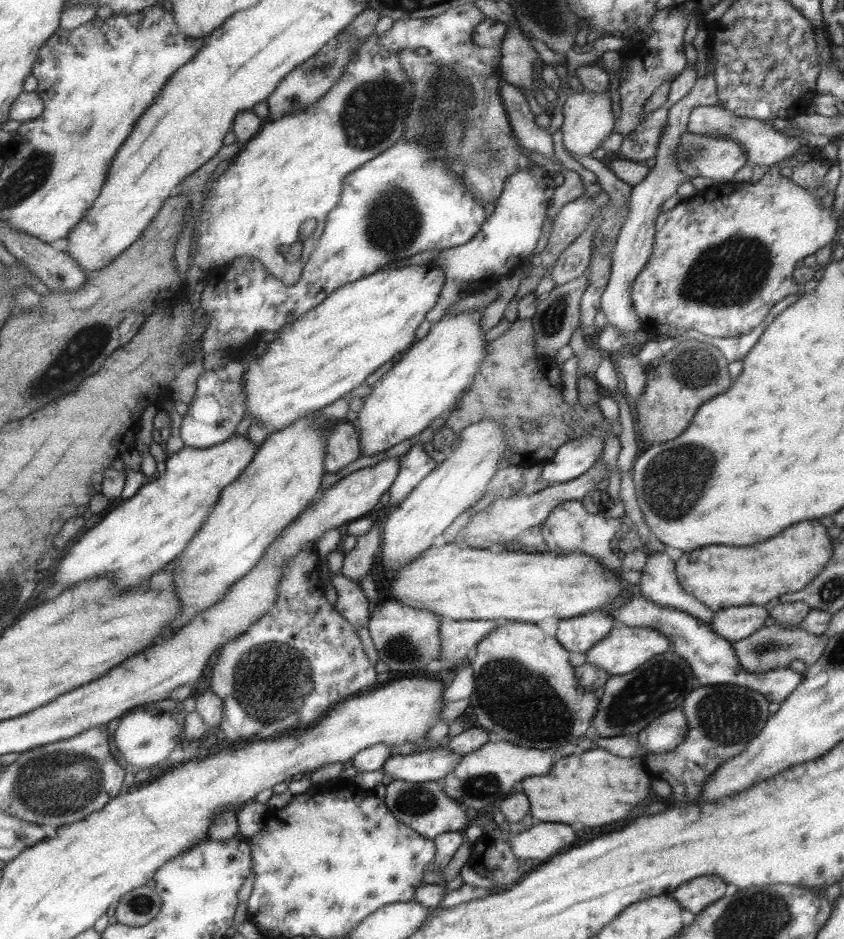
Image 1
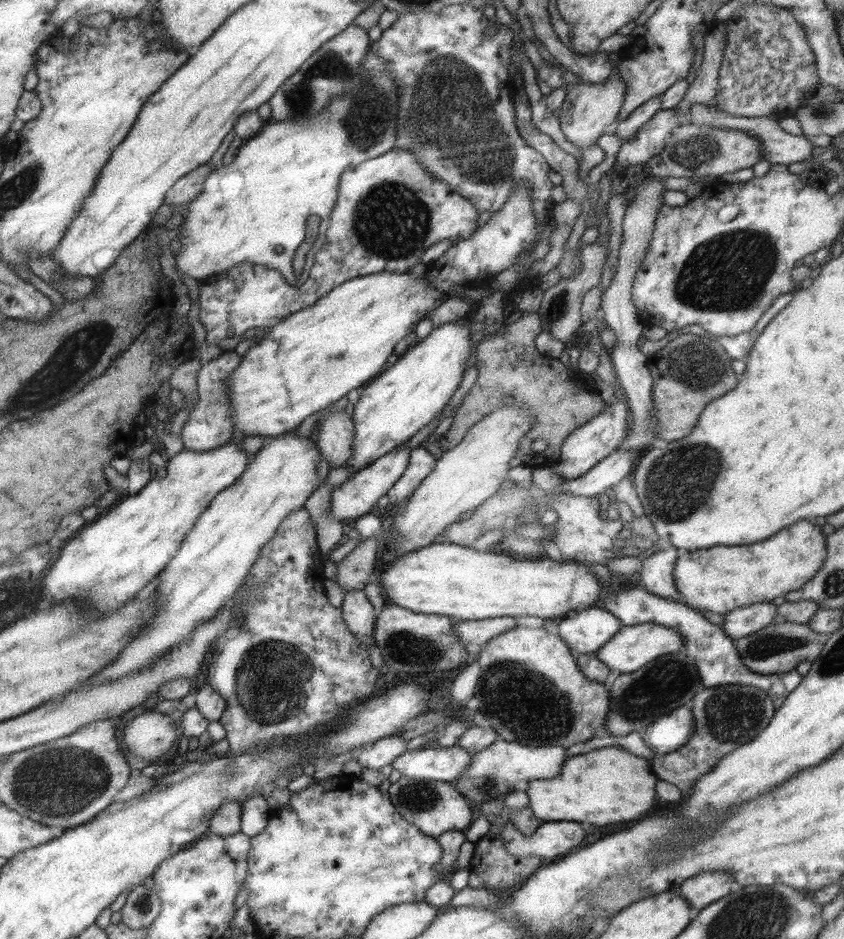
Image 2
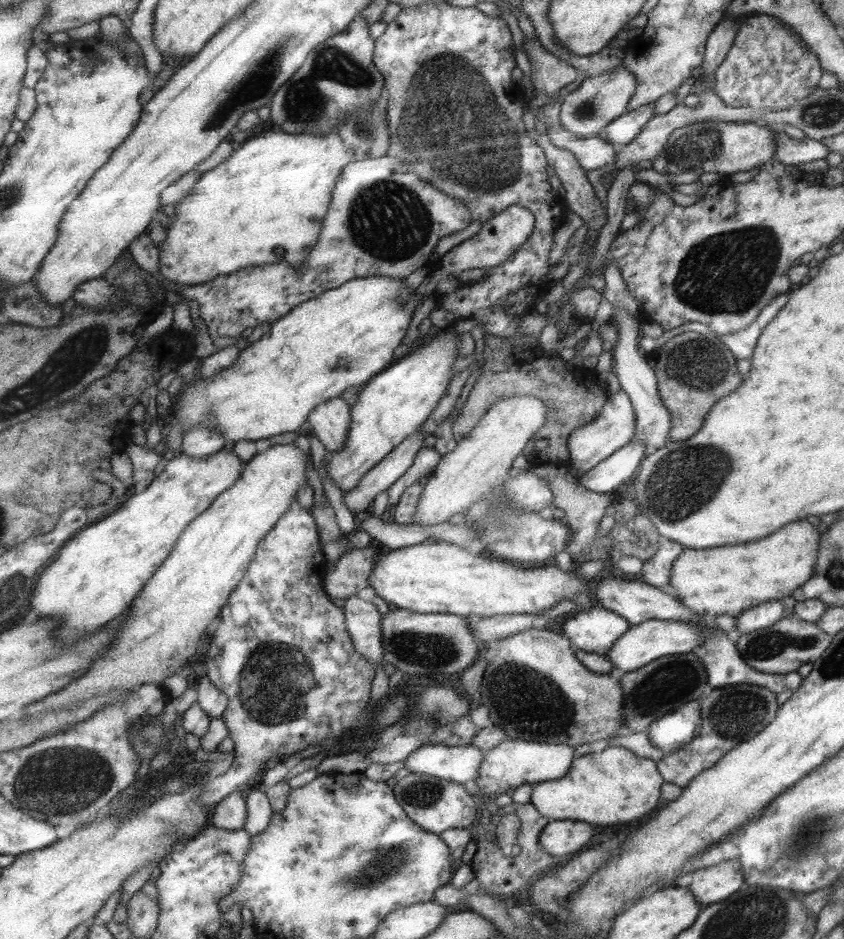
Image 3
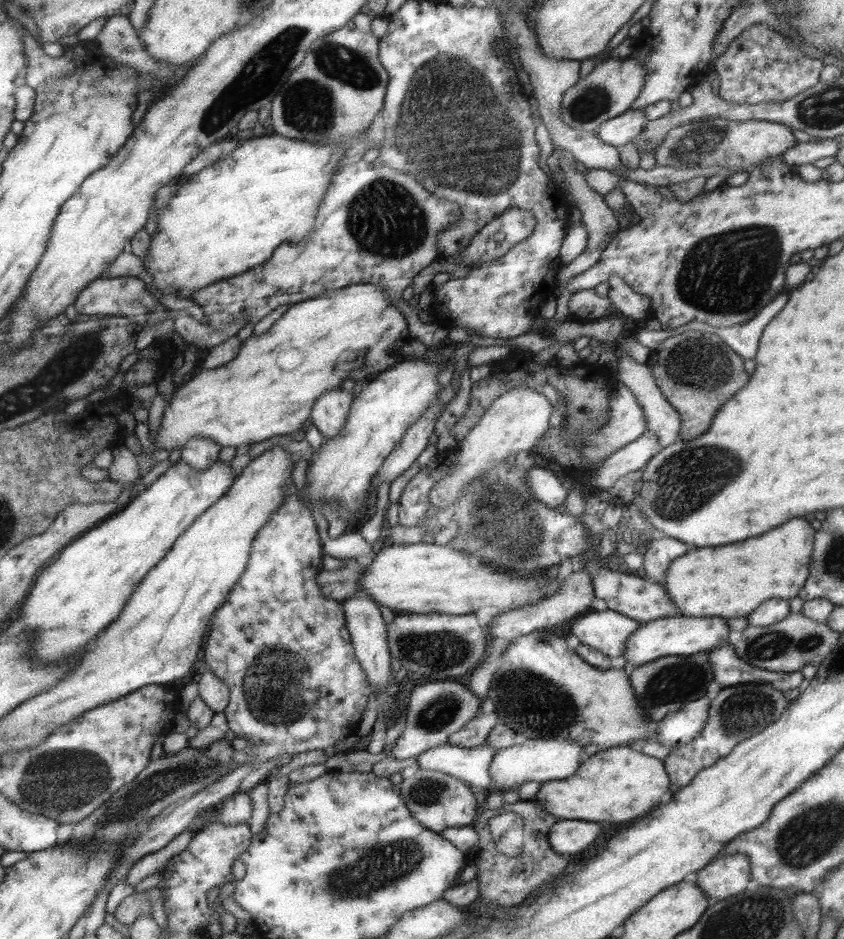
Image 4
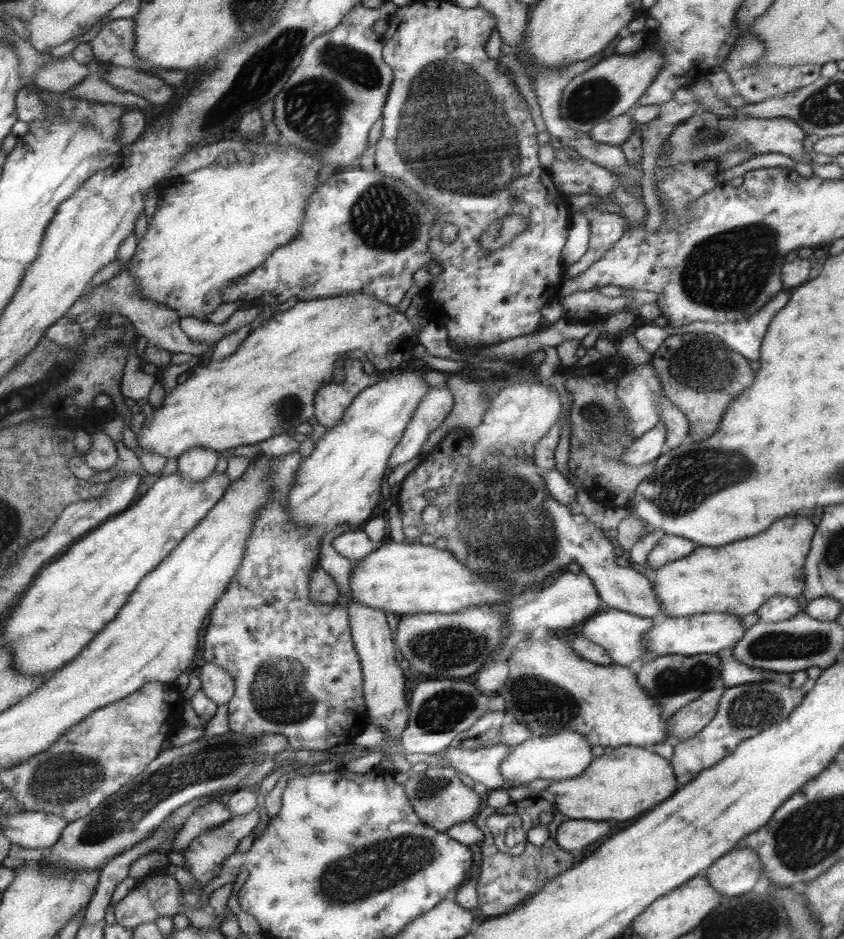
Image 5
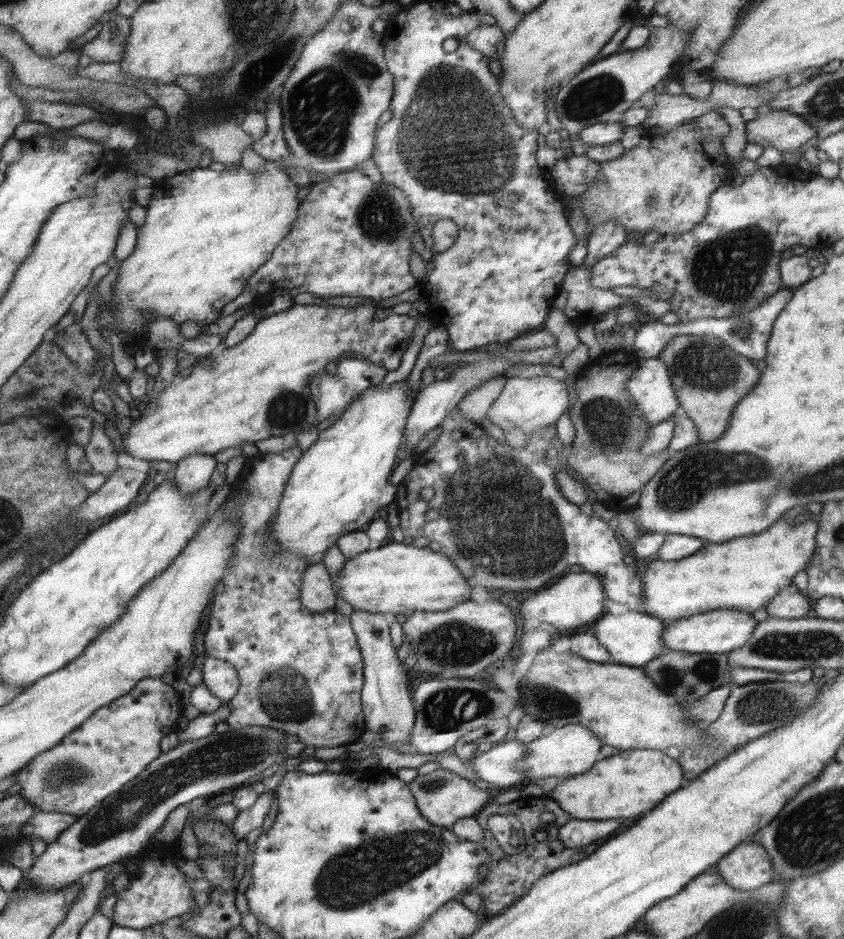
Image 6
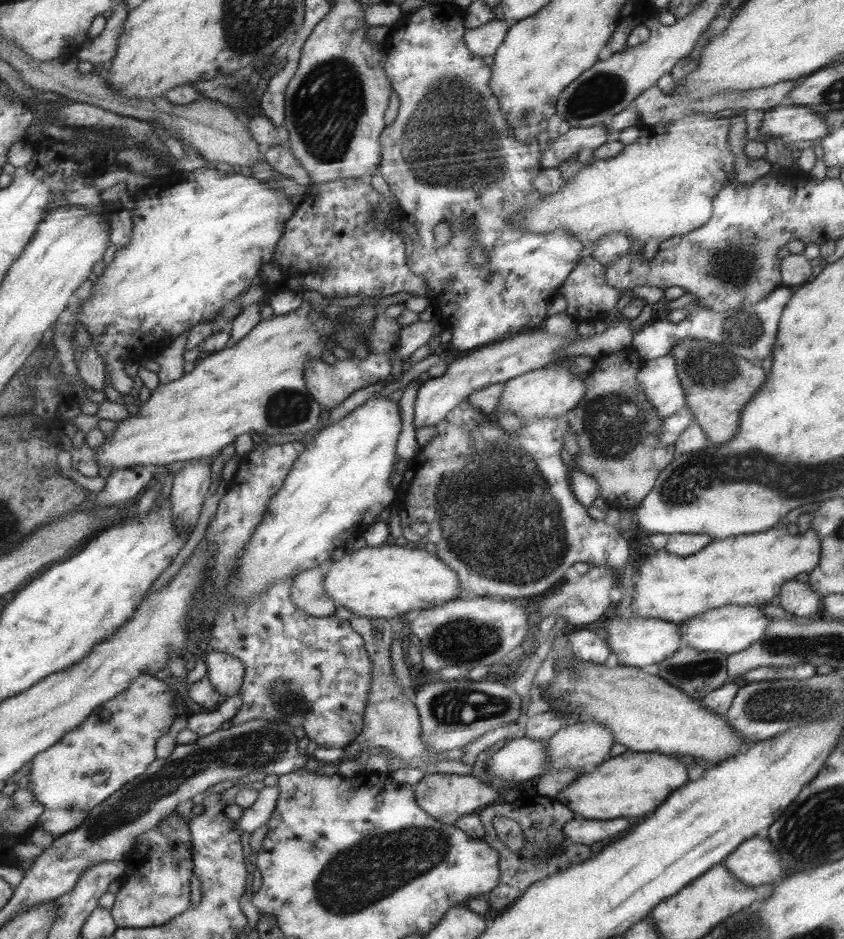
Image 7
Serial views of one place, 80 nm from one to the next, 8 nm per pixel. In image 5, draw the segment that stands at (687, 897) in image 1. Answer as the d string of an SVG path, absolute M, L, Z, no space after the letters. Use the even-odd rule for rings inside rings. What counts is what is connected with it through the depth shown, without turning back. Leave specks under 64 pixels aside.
M735 848L714 860L706 868L704 877L723 897L737 896L752 890L752 886L762 875L761 867L754 850Z

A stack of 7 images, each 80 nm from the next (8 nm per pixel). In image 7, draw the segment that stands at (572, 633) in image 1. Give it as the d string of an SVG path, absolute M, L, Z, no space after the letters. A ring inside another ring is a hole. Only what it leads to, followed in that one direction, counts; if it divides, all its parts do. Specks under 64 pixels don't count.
M632 614L628 620L609 618L605 626L605 642L615 654L619 665L643 668L673 654L680 647L679 626L658 618L643 618Z

